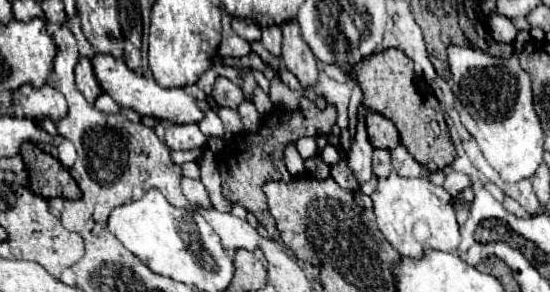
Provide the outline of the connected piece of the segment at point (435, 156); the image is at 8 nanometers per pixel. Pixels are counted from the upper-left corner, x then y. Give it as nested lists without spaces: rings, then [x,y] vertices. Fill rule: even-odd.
[[[390,48],[366,56],[362,62],[352,66],[352,78],[362,88],[364,106],[394,122],[400,134],[400,142],[426,170],[434,172],[438,168],[452,164],[456,150],[450,140],[450,132],[444,122],[440,102],[434,96],[434,92],[430,92],[424,78],[416,74],[414,62],[402,50]]]

